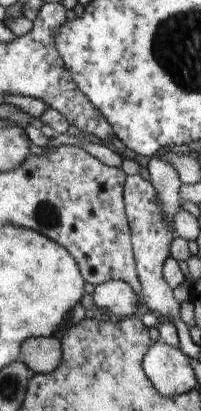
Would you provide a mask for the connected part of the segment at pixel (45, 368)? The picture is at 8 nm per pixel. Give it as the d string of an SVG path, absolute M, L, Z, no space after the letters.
M31 337L23 342L20 360L36 374L49 374L63 362L63 349L56 337Z

